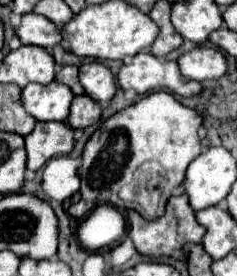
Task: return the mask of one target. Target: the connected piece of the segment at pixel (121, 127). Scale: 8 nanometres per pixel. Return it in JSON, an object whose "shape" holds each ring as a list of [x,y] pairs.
{"shape":[[[155,91],[151,95],[145,95],[135,105],[105,119],[83,149],[83,165],[79,169],[81,199],[73,203],[67,213],[75,219],[83,219],[87,213],[91,213],[97,205],[103,203],[131,209],[131,203],[119,199],[119,189],[133,181],[133,173],[145,161],[153,161],[153,159],[161,161],[161,165],[167,171],[169,185],[165,197],[169,197],[169,191],[183,183],[189,163],[203,149],[201,139],[197,135],[201,125],[203,125],[203,117],[195,109],[181,105],[167,91]]]}

